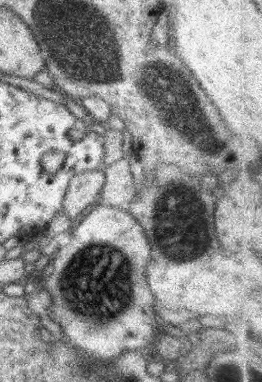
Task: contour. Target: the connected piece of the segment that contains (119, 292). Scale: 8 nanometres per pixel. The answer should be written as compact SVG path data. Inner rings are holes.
M100 202L79 224L73 225L69 246L58 248L51 257L49 269L36 276L41 287L51 295L51 319L63 326L65 340L77 350L87 352L95 364L107 364L126 350L141 351L149 344L155 345L155 335L162 327L157 310L153 310L153 294L145 282L145 264L149 258L151 246L139 222L120 208ZM105 270L109 270L109 278L101 278Z

